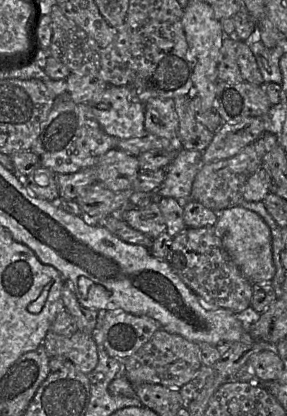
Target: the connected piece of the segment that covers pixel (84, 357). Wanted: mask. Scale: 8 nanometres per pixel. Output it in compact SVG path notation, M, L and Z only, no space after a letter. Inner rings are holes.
M50 329L42 345L50 358L64 358L86 375L97 366L95 341L91 335L80 330L70 336L62 336Z

